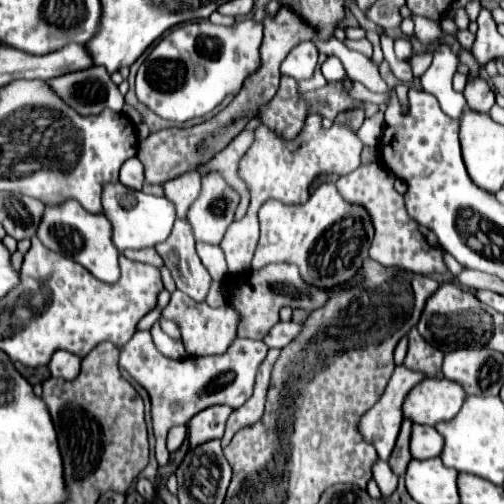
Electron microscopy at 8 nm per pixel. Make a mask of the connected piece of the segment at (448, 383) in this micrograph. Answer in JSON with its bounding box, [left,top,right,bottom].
[403,378,467,426]

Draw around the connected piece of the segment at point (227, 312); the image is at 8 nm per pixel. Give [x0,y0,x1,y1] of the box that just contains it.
[163,290,239,356]

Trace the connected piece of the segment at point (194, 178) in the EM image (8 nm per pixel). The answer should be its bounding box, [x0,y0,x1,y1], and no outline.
[163,172,201,218]

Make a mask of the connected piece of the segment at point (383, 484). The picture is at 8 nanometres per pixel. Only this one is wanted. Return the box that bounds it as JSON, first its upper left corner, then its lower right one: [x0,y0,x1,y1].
[373,460,397,496]

